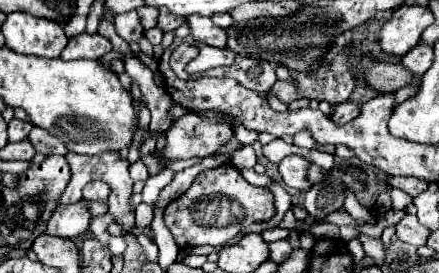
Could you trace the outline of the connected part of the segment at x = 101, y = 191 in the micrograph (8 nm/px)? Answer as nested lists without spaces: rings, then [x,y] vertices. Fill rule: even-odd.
[[[99,181],[87,183],[87,187],[83,189],[83,199],[87,199],[87,201],[101,201],[101,203],[107,205],[109,187],[105,183],[99,183]]]

